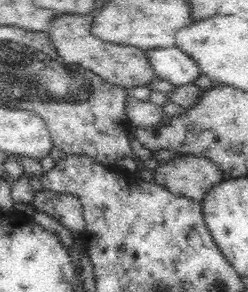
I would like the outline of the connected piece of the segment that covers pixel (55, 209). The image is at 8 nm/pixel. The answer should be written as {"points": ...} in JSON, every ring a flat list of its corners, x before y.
{"points":[[42,189,34,192,34,200,31,203,39,211,45,211,58,219,71,231,73,237,81,238,86,221,82,203,76,195]]}

